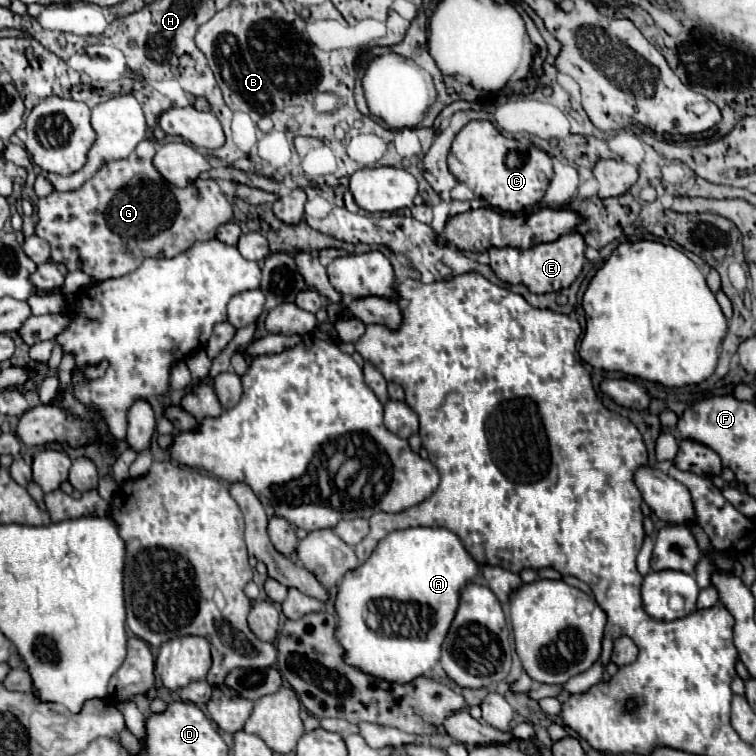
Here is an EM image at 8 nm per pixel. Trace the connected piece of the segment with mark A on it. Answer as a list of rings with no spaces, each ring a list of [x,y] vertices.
[[[407,528],[407,530],[397,530],[397,532],[391,532],[387,538],[383,538],[379,542],[379,546],[375,548],[375,552],[371,554],[371,558],[367,562],[363,562],[361,566],[357,566],[355,570],[347,572],[339,584],[339,590],[337,590],[337,596],[335,596],[335,612],[337,612],[337,630],[335,630],[335,640],[339,640],[339,646],[343,648],[343,660],[347,660],[347,664],[351,664],[353,668],[359,668],[361,672],[367,672],[369,676],[379,676],[383,680],[391,680],[391,682],[397,682],[397,684],[407,684],[419,676],[425,676],[427,672],[433,670],[433,666],[439,662],[441,658],[441,644],[449,632],[449,626],[455,618],[455,612],[459,608],[459,596],[461,596],[461,590],[465,588],[465,584],[473,582],[477,576],[481,576],[481,570],[483,566],[477,564],[471,554],[467,552],[465,544],[459,540],[457,534],[453,534],[451,530],[447,528]]]

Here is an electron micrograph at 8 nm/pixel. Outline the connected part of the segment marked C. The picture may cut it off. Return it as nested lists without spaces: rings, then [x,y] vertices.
[[[487,120],[469,122],[453,140],[449,152],[451,174],[467,184],[475,196],[487,200],[493,208],[503,212],[521,212],[543,200],[547,182],[553,176],[553,162],[547,152],[533,144],[509,140]]]

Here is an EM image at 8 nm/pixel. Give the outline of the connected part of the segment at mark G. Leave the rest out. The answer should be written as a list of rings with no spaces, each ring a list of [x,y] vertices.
[[[143,140],[125,160],[103,164],[99,172],[81,188],[71,192],[51,192],[37,202],[39,222],[35,234],[51,244],[51,260],[65,264],[69,272],[81,270],[93,280],[123,276],[139,268],[145,258],[173,258],[197,240],[211,240],[221,224],[233,220],[233,208],[215,180],[197,178],[187,188],[169,186],[153,166],[155,144]]]

